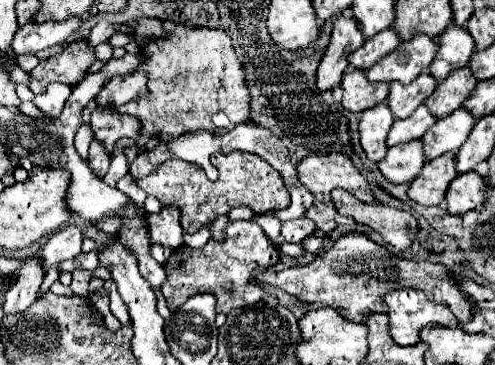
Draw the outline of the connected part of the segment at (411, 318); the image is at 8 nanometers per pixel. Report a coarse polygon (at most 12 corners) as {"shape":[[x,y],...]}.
{"shape":[[388,291],[390,337],[416,345],[424,325],[458,327],[448,307],[420,291]]}

